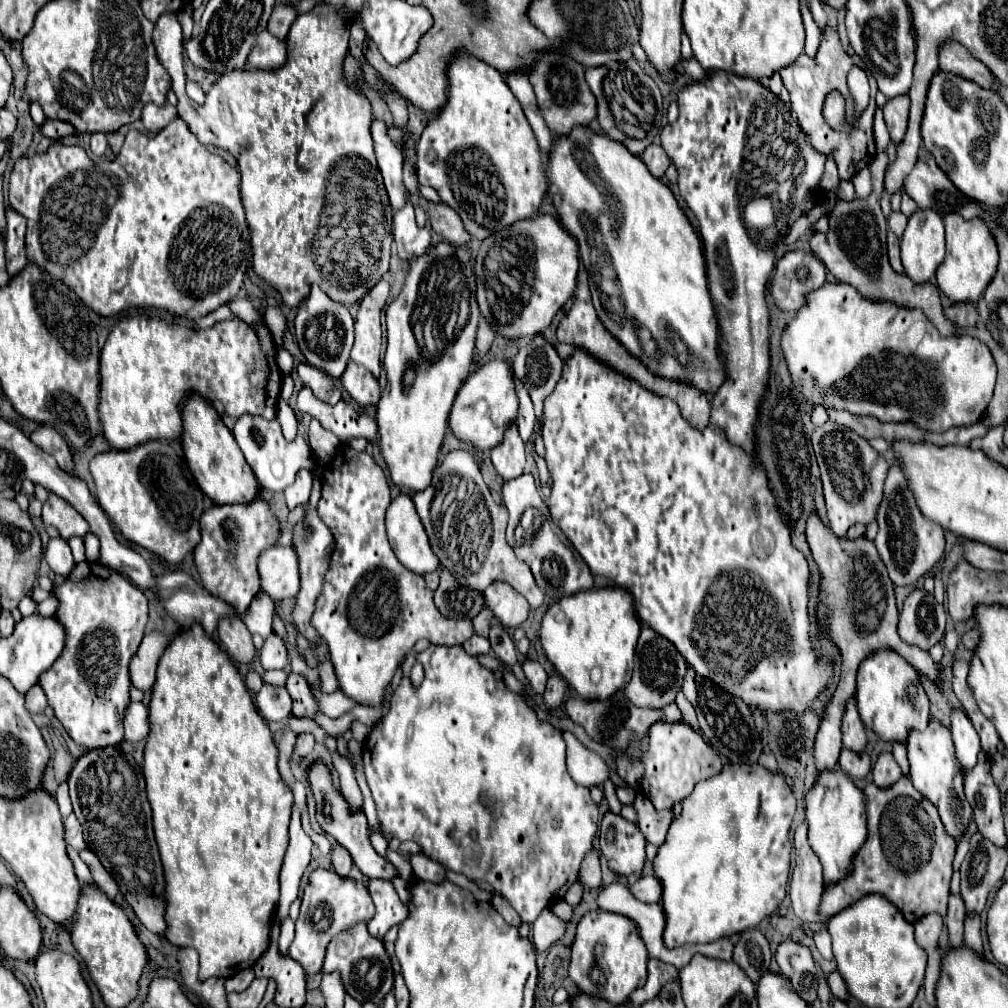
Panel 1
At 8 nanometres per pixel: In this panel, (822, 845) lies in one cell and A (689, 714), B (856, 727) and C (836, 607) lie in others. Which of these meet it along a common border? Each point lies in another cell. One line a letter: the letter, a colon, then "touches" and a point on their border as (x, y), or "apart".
A: apart
B: apart
C: touches (827, 769)

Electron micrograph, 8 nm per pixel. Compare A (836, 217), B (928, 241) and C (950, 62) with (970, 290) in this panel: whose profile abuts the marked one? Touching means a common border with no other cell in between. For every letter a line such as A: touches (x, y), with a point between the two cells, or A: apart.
A: touches (938, 287)
B: touches (945, 246)
C: apart

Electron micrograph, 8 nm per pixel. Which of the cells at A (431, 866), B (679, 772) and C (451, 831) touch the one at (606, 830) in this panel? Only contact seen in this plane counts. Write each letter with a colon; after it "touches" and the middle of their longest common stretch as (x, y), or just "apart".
A: apart
B: apart
C: touches (597, 835)

